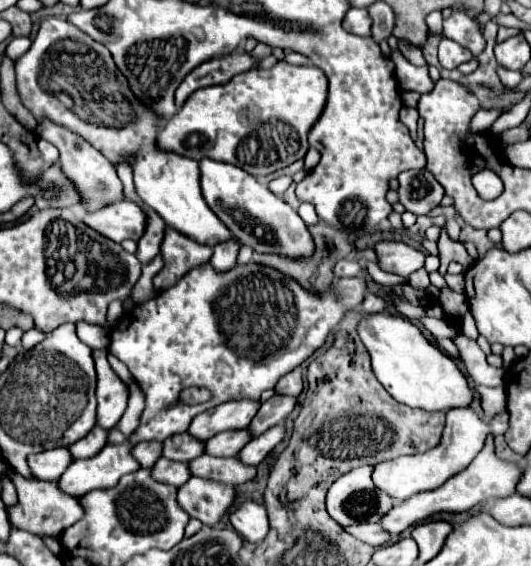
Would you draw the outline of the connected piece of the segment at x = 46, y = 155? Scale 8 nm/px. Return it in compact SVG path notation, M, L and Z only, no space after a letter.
M39 139L37 141L39 145L39 153L41 153L41 159L45 161L45 167L51 167L51 165L57 165L59 161L59 153L57 153L57 149L55 149L55 145L51 145L49 141L45 141L45 139Z

